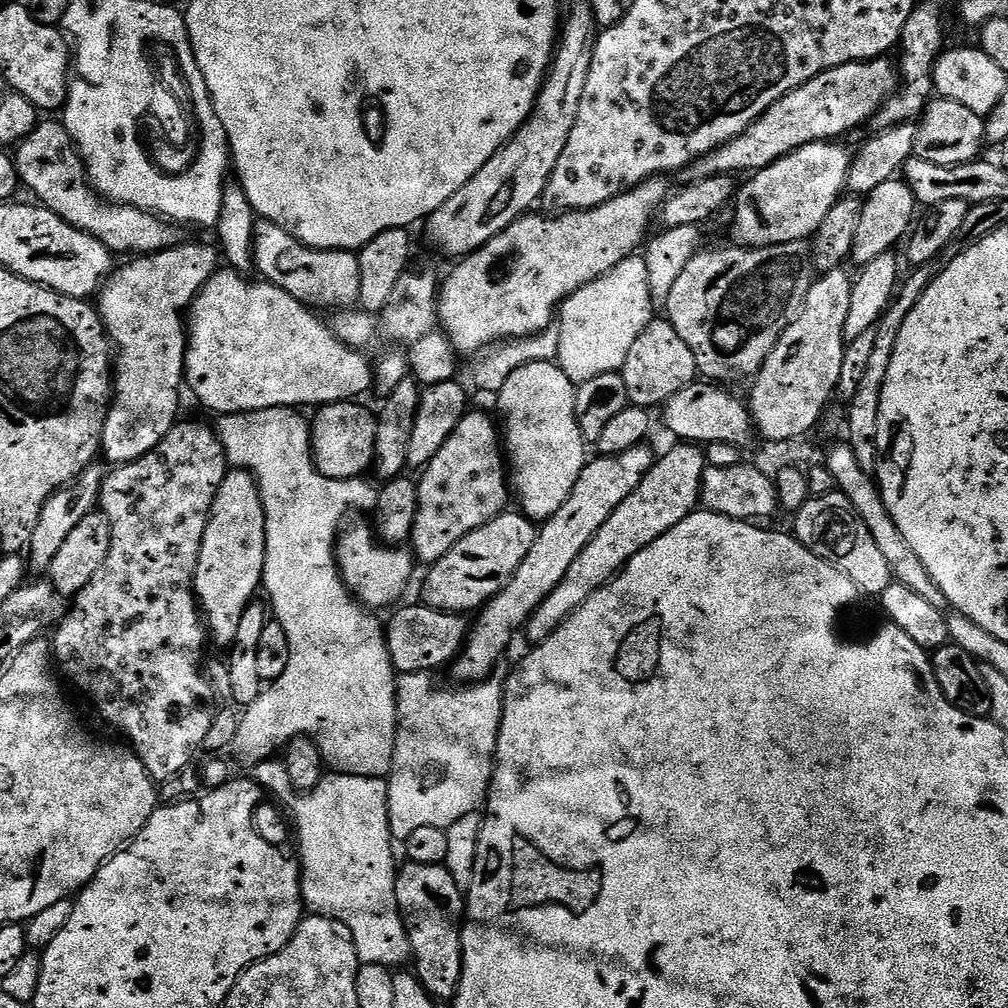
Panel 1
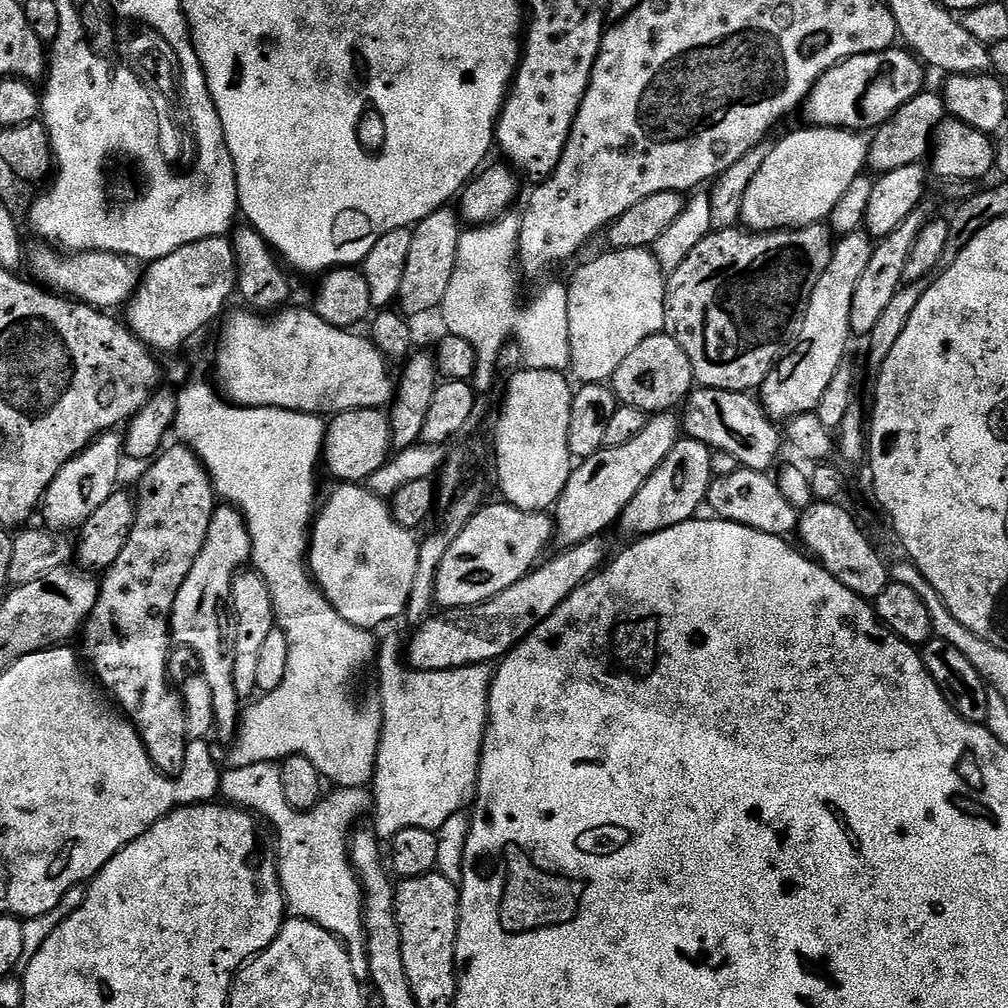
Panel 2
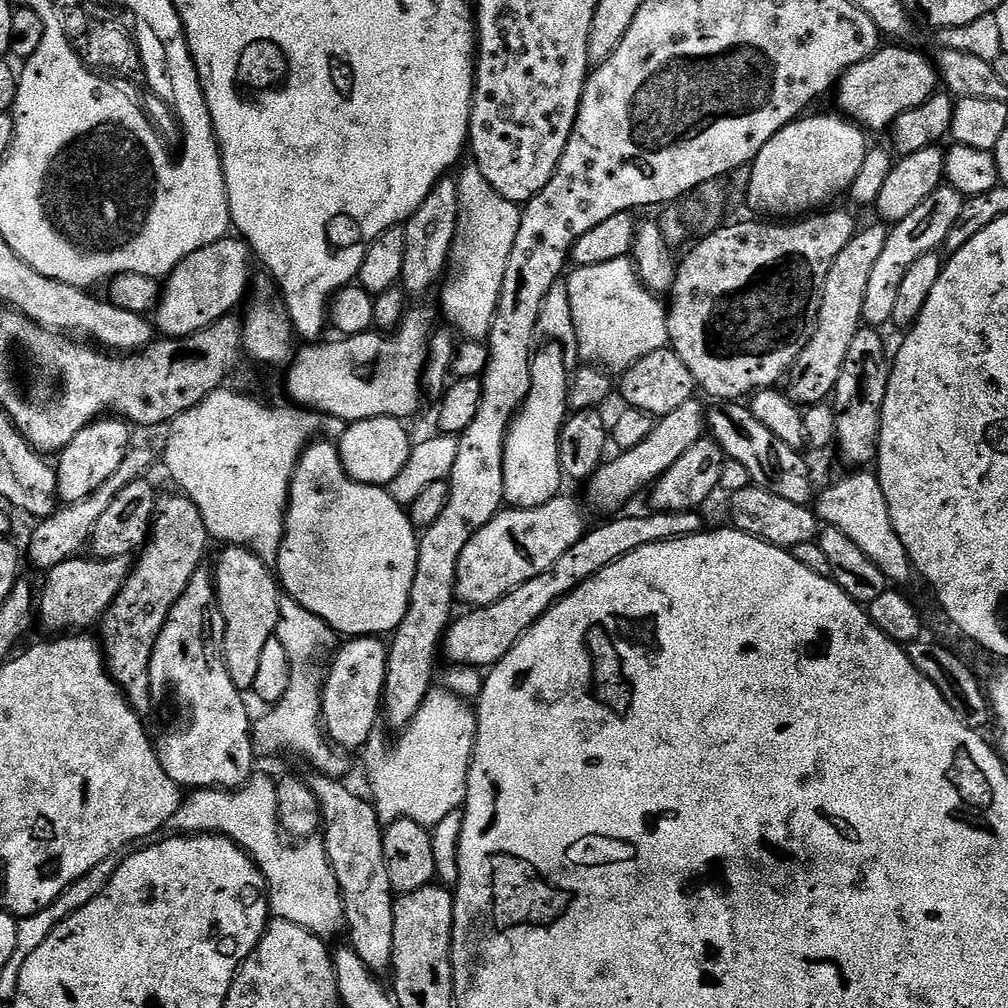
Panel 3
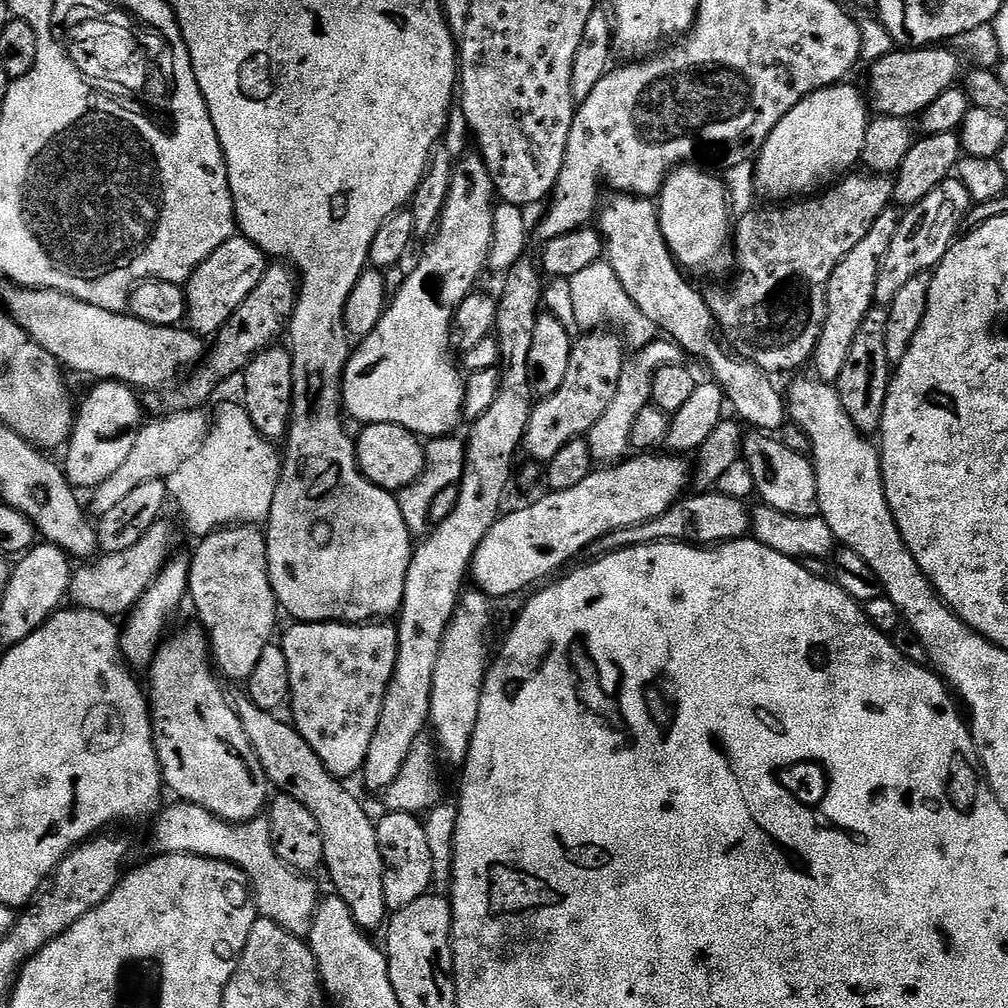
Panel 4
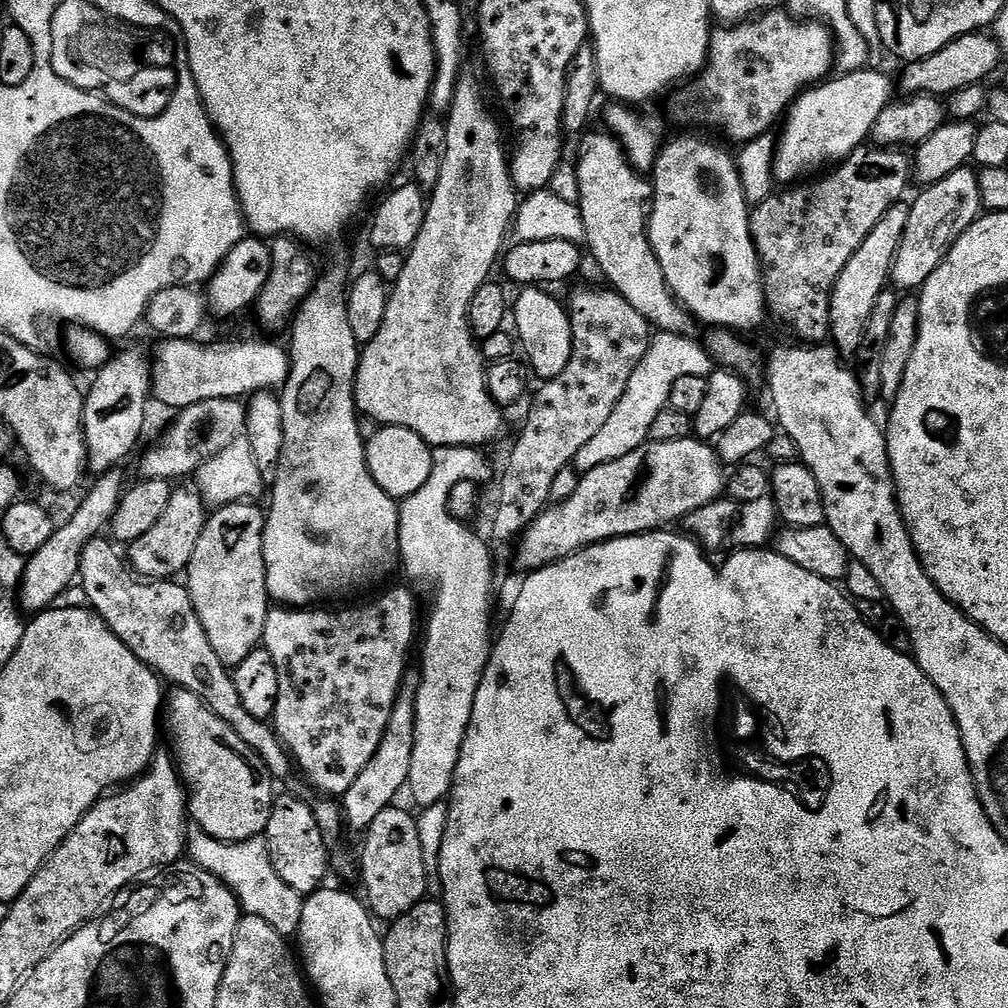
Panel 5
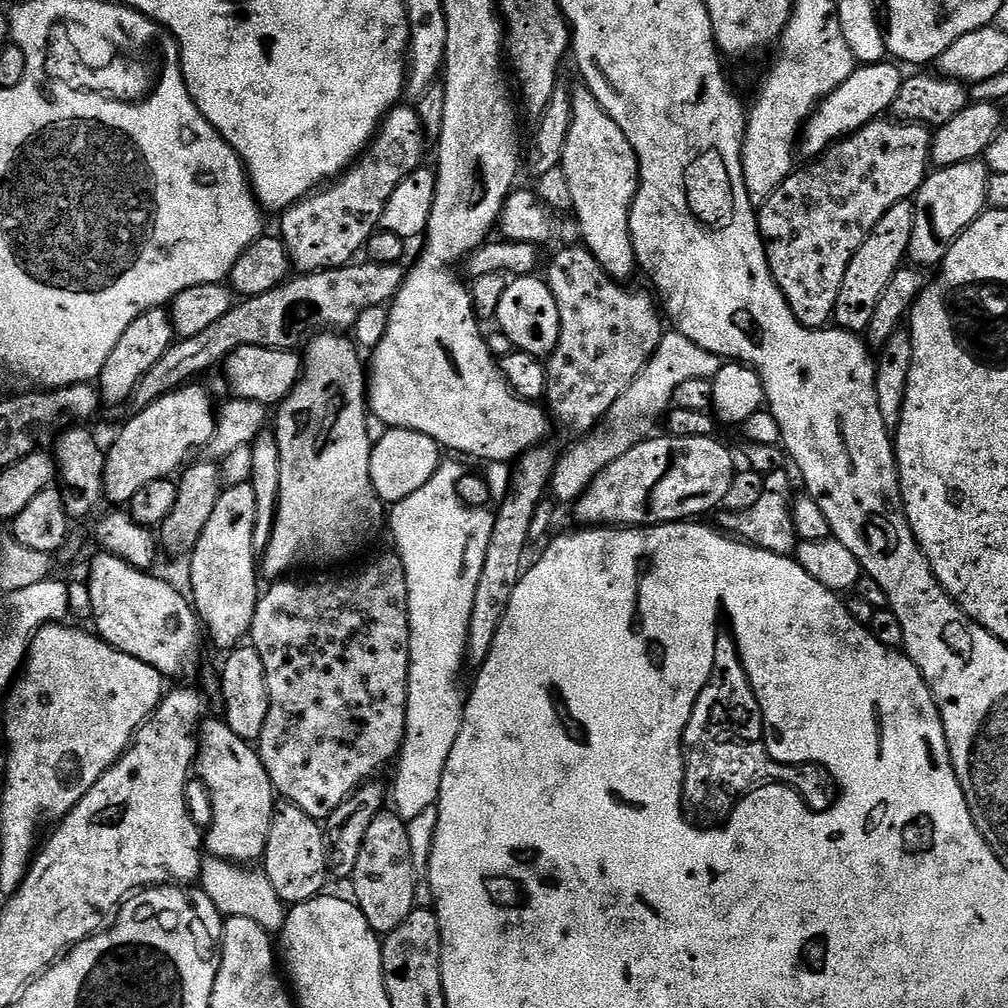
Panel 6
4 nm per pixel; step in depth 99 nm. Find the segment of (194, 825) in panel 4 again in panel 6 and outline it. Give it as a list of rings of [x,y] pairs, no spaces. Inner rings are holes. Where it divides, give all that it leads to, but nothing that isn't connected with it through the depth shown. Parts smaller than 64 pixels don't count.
[[[209,855],[200,867],[198,884],[225,917],[250,918],[250,922],[258,922],[258,926],[262,926],[270,934],[279,933],[288,920],[288,908],[284,899],[280,897],[278,890],[274,890],[274,882],[270,882],[263,870],[232,864],[228,860]]]

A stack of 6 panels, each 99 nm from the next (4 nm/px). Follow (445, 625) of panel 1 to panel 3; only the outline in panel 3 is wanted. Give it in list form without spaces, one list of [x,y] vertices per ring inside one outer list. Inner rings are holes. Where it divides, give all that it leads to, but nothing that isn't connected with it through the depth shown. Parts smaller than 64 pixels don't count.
[[[652,510],[649,513],[649,516],[620,514],[615,518],[605,519],[608,521],[598,525],[597,528],[589,527],[583,538],[574,542],[574,546],[566,550],[566,554],[562,554],[558,562],[554,562],[551,570],[538,574],[538,578],[530,578],[530,582],[522,582],[522,586],[510,590],[492,604],[473,607],[465,616],[457,615],[444,633],[443,659],[445,656],[446,659],[453,660],[453,665],[456,666],[487,670],[502,658],[506,658],[506,654],[510,654],[518,638],[522,638],[522,634],[526,634],[526,630],[530,630],[530,626],[534,626],[534,622],[538,622],[538,618],[542,618],[546,610],[553,608],[579,584],[594,578],[594,574],[606,570],[606,566],[618,562],[618,558],[642,546],[697,536],[706,528],[703,518],[699,516],[701,513],[696,510],[690,512]]]

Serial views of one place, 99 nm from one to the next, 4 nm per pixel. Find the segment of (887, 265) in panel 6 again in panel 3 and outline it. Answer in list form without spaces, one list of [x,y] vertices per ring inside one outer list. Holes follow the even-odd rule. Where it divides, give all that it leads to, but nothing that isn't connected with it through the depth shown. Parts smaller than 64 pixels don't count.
[[[875,223],[869,228],[861,227],[853,234],[850,242],[842,246],[842,254],[834,258],[830,274],[826,274],[826,282],[820,289],[816,329],[786,373],[786,395],[797,406],[825,403],[836,390],[838,374],[842,374],[842,362],[846,362],[846,349],[862,326],[862,298],[866,298],[868,279],[886,246],[890,231],[887,223]]]

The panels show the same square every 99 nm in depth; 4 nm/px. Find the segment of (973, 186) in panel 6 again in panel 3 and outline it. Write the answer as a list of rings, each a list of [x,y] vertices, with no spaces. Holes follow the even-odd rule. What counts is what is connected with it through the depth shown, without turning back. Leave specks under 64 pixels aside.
[[[941,186],[934,190],[934,194],[930,194],[930,198],[926,198],[926,202],[922,202],[922,206],[918,206],[918,210],[891,225],[886,246],[868,279],[866,298],[862,298],[865,325],[883,329],[884,324],[892,324],[894,305],[898,299],[898,290],[902,287],[902,278],[906,278],[906,270],[910,270],[910,266],[914,266],[914,262],[918,262],[922,254],[935,252],[943,245],[944,239],[954,227],[954,222],[958,222],[958,214],[962,214],[964,202],[965,197],[958,190]]]

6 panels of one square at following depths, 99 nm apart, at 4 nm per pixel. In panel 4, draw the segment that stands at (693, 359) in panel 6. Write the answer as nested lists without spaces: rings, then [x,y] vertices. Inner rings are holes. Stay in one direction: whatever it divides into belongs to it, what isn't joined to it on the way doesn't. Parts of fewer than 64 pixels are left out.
[[[667,338],[652,340],[646,346],[635,349],[625,359],[622,374],[618,377],[618,391],[614,394],[610,406],[606,406],[606,414],[602,414],[602,418],[598,418],[598,422],[594,422],[594,426],[588,431],[586,437],[593,461],[616,462],[629,455],[632,448],[630,430],[634,430],[634,422],[638,419],[638,414],[642,409],[652,403],[654,374],[658,374],[658,370],[662,370],[666,366],[684,364],[685,360],[684,349],[679,348],[673,340]]]

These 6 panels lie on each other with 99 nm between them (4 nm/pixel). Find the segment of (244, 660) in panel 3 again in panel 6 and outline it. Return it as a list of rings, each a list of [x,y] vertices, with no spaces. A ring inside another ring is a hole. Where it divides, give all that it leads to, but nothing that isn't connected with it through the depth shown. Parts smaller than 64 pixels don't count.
[[[251,482],[247,484],[233,484],[225,487],[218,498],[218,506],[214,506],[214,514],[210,514],[210,522],[206,522],[206,530],[202,530],[202,538],[198,538],[196,549],[190,553],[190,561],[192,560],[192,592],[190,591],[190,599],[196,609],[197,616],[200,617],[201,625],[212,635],[212,640],[218,647],[223,650],[231,650],[245,643],[246,637],[251,633],[252,623],[254,622],[254,614],[256,613],[256,603],[261,598],[262,588],[256,585],[256,572],[258,576],[258,554],[254,550],[254,528],[255,518],[258,514],[258,506],[254,498],[254,486]]]

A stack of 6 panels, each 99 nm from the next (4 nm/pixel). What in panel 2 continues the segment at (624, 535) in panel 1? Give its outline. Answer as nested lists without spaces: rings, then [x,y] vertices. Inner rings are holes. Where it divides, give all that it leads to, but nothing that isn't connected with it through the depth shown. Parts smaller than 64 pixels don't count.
[[[682,438],[666,454],[662,466],[650,474],[650,478],[634,494],[630,506],[622,513],[618,521],[618,528],[621,528],[628,538],[639,538],[649,536],[655,532],[666,530],[670,526],[678,526],[682,522],[693,519],[701,507],[705,507],[708,498],[708,488],[713,482],[710,462],[713,449],[706,447],[702,442]]]

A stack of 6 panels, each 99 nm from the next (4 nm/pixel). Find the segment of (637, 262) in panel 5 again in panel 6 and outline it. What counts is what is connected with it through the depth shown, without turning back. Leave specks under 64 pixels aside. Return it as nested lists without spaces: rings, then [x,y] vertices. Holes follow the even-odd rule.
[[[587,86],[579,87],[571,89],[570,135],[566,138],[566,150],[562,154],[559,171],[564,172],[564,180],[568,183],[568,196],[576,211],[574,220],[583,247],[598,258],[606,274],[618,281],[628,282],[638,272],[630,238],[630,214],[640,189],[640,163],[634,146],[630,146],[630,138],[622,134],[622,126],[618,126],[618,122],[606,114]]]

